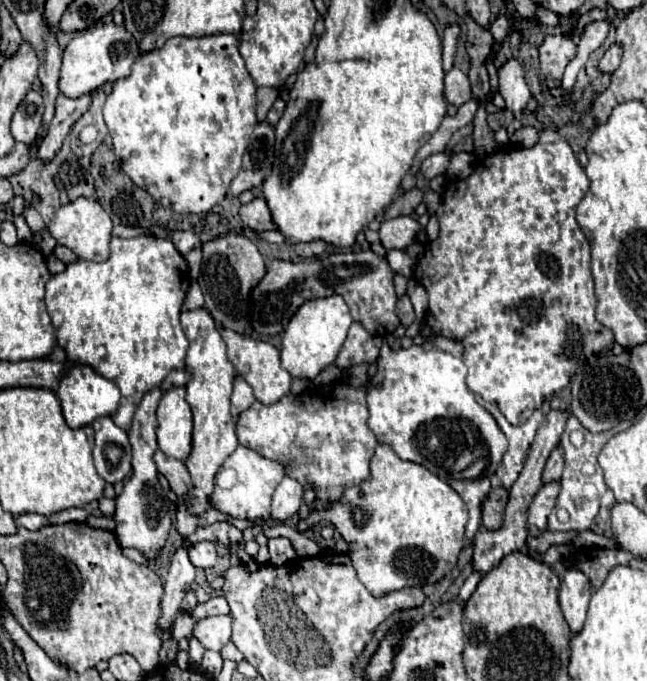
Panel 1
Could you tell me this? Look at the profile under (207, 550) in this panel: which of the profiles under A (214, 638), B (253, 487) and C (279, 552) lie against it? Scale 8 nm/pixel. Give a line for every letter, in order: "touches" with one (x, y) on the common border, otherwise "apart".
A: apart
B: apart
C: apart

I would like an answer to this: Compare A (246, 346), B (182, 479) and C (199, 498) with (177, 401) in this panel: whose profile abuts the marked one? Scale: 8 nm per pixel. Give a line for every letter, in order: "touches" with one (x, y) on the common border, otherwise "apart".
A: apart
B: touches (169, 455)
C: touches (192, 422)

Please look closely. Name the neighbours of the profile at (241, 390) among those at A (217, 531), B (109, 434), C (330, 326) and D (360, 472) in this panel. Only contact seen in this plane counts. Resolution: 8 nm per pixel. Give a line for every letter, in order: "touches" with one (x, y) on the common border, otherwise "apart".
A: apart
B: apart
C: apart
D: touches (246, 409)

